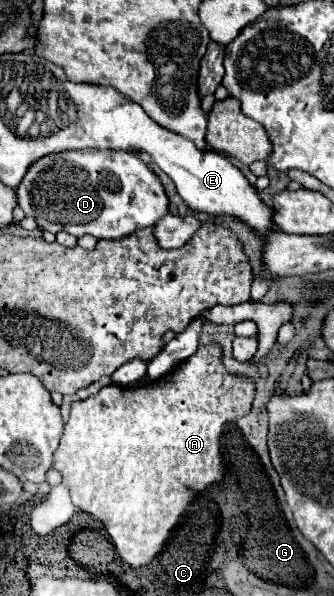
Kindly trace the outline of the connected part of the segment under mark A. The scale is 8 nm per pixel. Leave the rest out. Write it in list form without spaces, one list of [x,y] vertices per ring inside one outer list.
[[[212,343],[212,345],[200,345],[198,351],[192,357],[188,357],[188,359],[178,364],[177,367],[167,372],[162,376],[162,379],[137,388],[108,385],[98,395],[94,395],[94,397],[90,397],[86,401],[78,401],[78,403],[72,405],[70,419],[68,419],[68,423],[64,427],[64,435],[60,439],[60,445],[58,445],[56,453],[54,453],[54,467],[58,471],[62,471],[62,477],[64,477],[62,481],[70,489],[72,503],[80,511],[86,511],[92,517],[96,517],[98,521],[102,521],[102,525],[106,527],[106,531],[108,531],[108,535],[110,535],[110,539],[112,539],[120,559],[126,561],[130,567],[146,567],[150,561],[154,561],[166,549],[166,545],[168,545],[168,541],[170,541],[173,533],[187,516],[190,503],[194,503],[196,497],[202,491],[206,491],[208,487],[212,487],[216,483],[222,483],[226,467],[224,467],[222,453],[220,453],[220,435],[224,433],[224,425],[226,423],[234,423],[236,419],[244,417],[250,411],[252,399],[254,399],[254,391],[256,391],[256,385],[254,385],[254,381],[250,377],[234,375],[234,373],[230,373],[224,367],[224,363],[222,363],[222,347]]]

